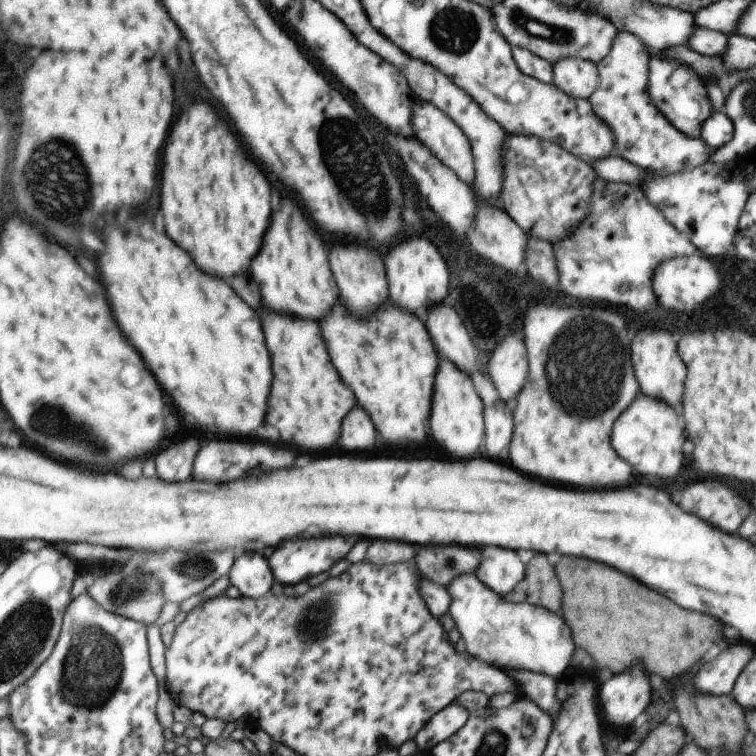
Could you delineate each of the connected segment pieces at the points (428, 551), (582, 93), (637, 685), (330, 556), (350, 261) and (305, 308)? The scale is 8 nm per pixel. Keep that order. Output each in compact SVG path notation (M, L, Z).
M421 546L412 563L423 577L446 589L451 580L463 574L475 574L481 559L479 552L473 548Z
M563 58L552 64L552 84L568 96L587 99L598 88L598 70L589 60Z
M635 662L625 672L613 674L599 688L599 704L609 724L631 724L650 703L652 690L641 664Z
M325 536L325 538L295 538L287 540L287 544L277 546L271 556L269 556L269 566L273 568L275 582L285 582L285 586L294 586L295 584L305 581L309 576L315 576L322 572L328 571L337 560L341 560L349 552L349 544L345 542L343 536Z
M335 244L331 248L331 268L335 268L335 280L339 280L339 298L343 296L343 304L355 312L355 316L363 316L375 310L387 298L385 284L386 268L375 250L369 250L363 244Z
M281 198L275 212L271 212L267 240L263 240L259 256L255 256L251 262L251 278L259 286L261 302L271 310L319 320L333 306L337 298L337 286L329 270L325 244L311 222L303 216L295 200Z

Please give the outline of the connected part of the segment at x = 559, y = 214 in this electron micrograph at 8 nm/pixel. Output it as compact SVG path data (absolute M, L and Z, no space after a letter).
M507 134L503 148L503 210L523 232L533 238L555 242L571 232L571 228L587 216L591 188L599 174L579 157L569 154L559 144L539 140L535 136Z

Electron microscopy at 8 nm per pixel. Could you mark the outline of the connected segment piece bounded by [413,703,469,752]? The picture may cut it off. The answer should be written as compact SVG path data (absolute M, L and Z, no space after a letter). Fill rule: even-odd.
M452 703L431 716L413 739L418 750L429 752L433 746L455 734L466 724L468 714L465 708Z

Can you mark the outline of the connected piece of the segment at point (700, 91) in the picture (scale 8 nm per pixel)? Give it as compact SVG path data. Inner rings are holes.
M649 53L647 64L647 94L651 104L679 132L690 138L700 138L702 124L713 112L706 86L699 76L677 60Z

